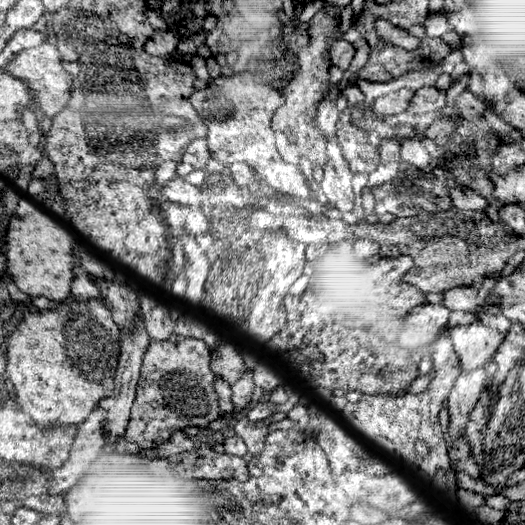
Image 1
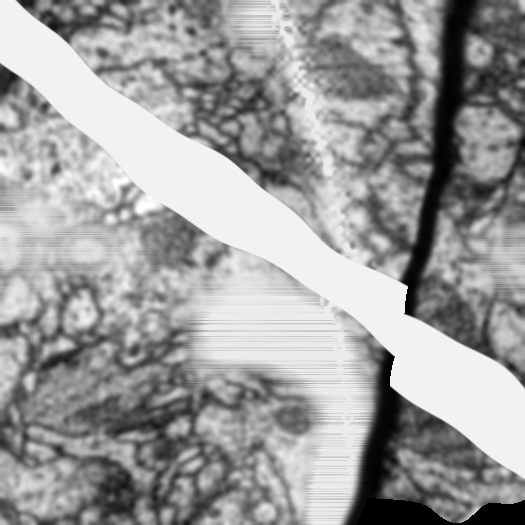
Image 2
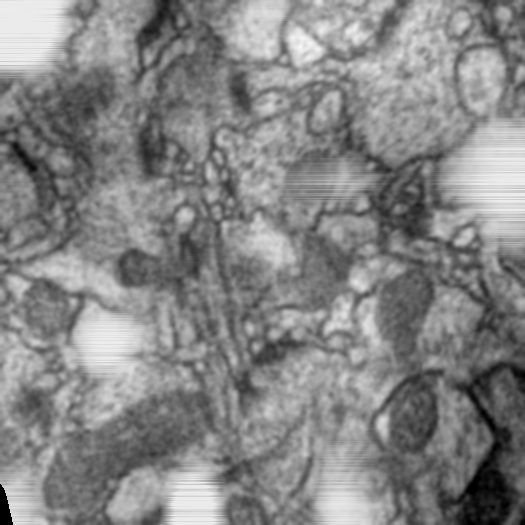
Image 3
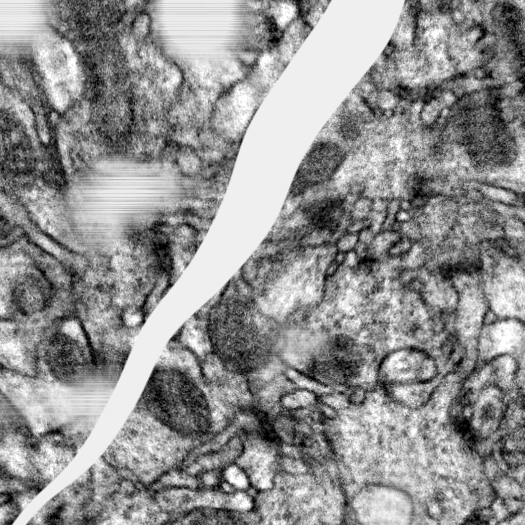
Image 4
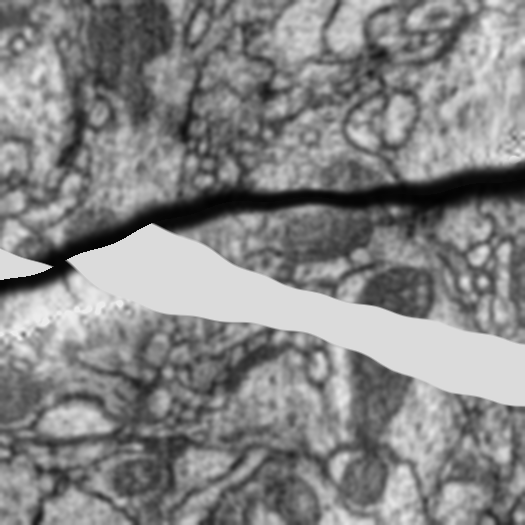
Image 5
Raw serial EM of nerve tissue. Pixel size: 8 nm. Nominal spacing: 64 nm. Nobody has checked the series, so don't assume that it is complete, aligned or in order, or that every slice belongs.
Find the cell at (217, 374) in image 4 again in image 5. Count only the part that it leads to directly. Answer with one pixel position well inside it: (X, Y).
(361, 257)

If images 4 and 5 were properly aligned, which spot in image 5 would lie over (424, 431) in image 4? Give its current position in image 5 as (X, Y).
(447, 91)

